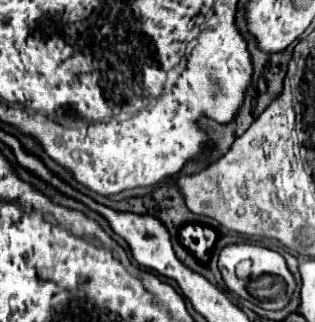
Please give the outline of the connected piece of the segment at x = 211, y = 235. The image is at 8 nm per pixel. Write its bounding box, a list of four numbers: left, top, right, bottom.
[180,224,218,262]

